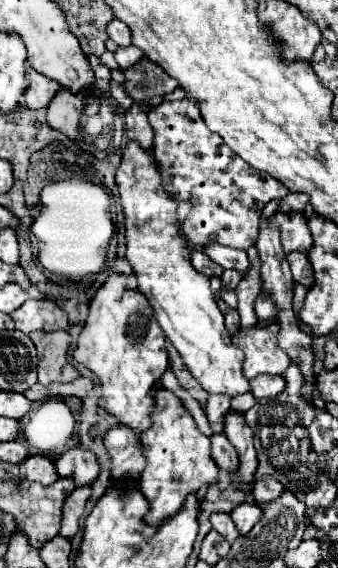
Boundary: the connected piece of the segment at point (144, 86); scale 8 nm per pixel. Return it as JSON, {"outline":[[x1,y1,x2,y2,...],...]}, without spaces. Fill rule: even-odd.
{"outline":[[142,57,136,65,128,67,126,71,126,91,134,101,148,101,156,95,172,93,178,83,172,79,160,65]]}

